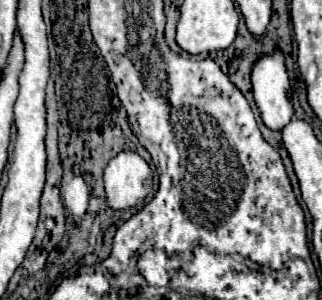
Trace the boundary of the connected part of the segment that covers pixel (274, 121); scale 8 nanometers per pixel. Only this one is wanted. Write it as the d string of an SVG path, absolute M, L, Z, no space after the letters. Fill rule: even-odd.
M281 53L261 57L253 67L253 97L261 111L263 123L271 131L281 131L293 117L289 97L289 75Z

